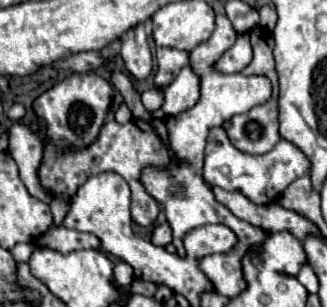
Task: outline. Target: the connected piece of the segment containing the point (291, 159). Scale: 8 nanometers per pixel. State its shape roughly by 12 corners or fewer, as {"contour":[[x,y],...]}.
{"contour":[[207,137],[203,179],[255,205],[275,203],[307,175],[307,155],[287,139],[265,155]]}

